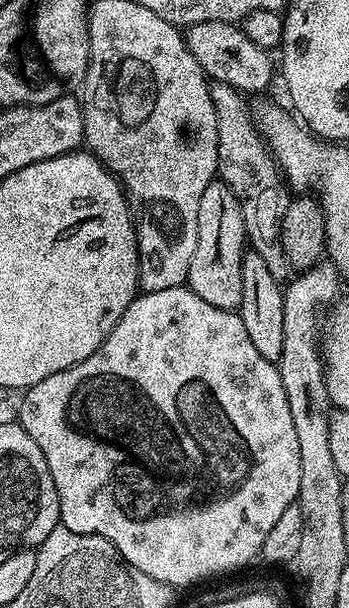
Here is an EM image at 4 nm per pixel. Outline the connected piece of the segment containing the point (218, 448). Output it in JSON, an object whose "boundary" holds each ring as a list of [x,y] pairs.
{"boundary":[[[186,285],[137,294],[126,309],[126,313],[122,313],[118,325],[114,325],[114,329],[106,337],[106,341],[102,341],[102,345],[97,351],[90,353],[90,357],[86,357],[86,361],[82,361],[70,369],[62,369],[62,373],[54,373],[54,377],[46,377],[46,381],[38,381],[38,385],[27,388],[23,395],[24,400],[19,400],[18,403],[18,422],[21,427],[26,429],[26,433],[30,433],[30,437],[34,437],[38,449],[42,449],[42,457],[46,457],[46,465],[50,469],[50,477],[54,477],[54,489],[58,493],[60,523],[66,529],[70,529],[70,533],[86,533],[87,535],[106,537],[106,541],[113,543],[122,558],[130,565],[134,565],[134,569],[142,569],[142,573],[146,573],[146,577],[154,577],[154,581],[162,581],[167,587],[179,589],[179,587],[188,587],[191,583],[200,583],[203,579],[212,581],[216,579],[215,575],[224,577],[228,575],[227,571],[236,571],[239,567],[246,566],[255,555],[257,558],[263,552],[266,533],[270,533],[270,529],[274,529],[278,517],[282,517],[282,513],[286,513],[286,509],[297,502],[300,494],[298,437],[294,434],[294,417],[290,417],[290,404],[286,401],[286,389],[282,389],[279,366],[266,361],[266,357],[262,357],[262,353],[258,353],[258,349],[254,349],[250,336],[246,334],[246,325],[242,325],[240,314],[236,311],[218,309],[218,305],[209,305],[207,301],[202,301],[202,297],[198,297],[198,293],[194,293]]]}

